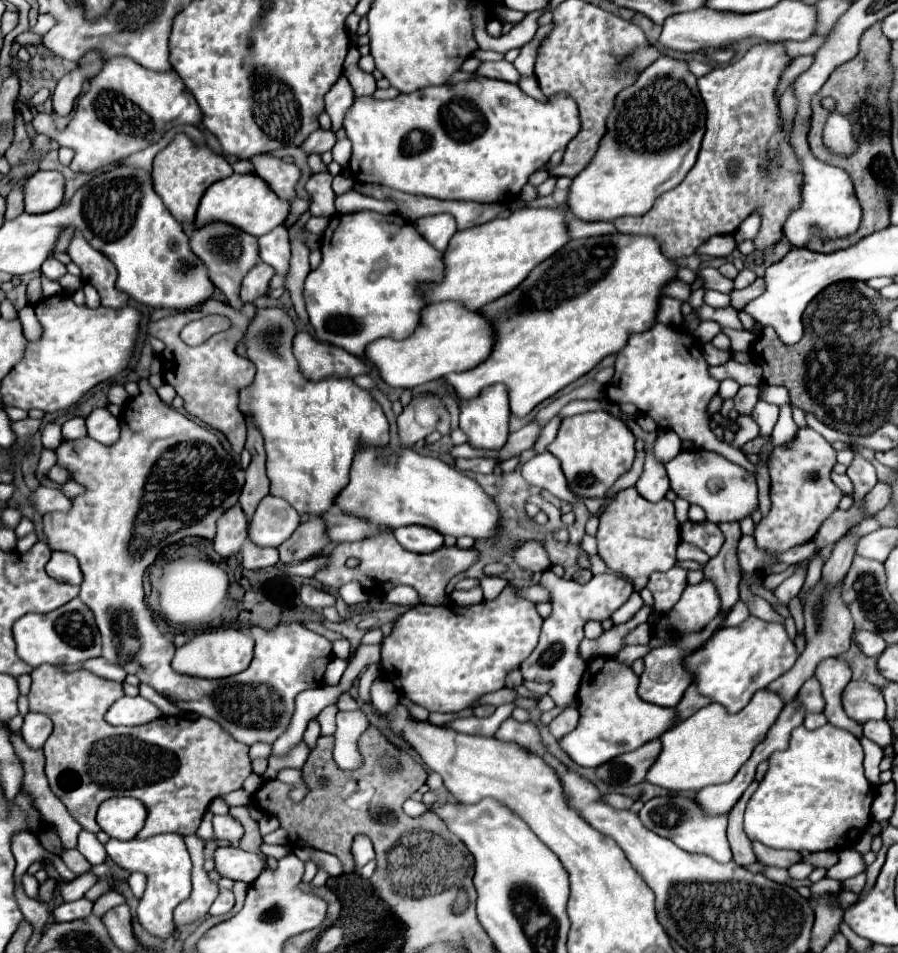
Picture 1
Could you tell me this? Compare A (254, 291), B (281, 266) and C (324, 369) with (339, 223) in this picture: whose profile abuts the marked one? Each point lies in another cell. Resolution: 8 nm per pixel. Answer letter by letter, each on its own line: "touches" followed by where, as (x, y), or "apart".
A: apart
B: apart
C: touches (337, 346)

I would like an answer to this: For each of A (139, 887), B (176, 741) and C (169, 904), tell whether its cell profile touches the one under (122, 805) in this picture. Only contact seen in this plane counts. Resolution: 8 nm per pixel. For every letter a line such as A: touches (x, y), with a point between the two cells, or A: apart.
A: apart
B: touches (123, 796)
C: touches (121, 839)

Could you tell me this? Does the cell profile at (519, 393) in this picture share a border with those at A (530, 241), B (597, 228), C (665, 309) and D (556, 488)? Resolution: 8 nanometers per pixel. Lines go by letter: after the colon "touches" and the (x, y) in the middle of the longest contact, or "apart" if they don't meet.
A: touches (526, 278)
B: touches (593, 236)
C: touches (657, 309)
D: apart

